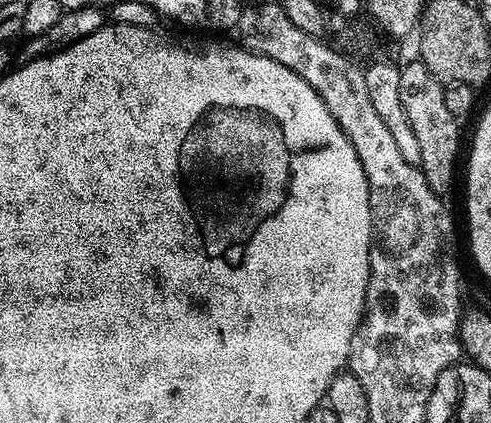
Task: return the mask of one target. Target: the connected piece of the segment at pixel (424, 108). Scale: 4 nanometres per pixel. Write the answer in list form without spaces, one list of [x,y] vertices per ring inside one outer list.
[[[413,58],[409,65],[404,65],[399,74],[399,98],[403,101],[403,110],[407,110],[407,122],[411,122],[411,130],[415,130],[415,138],[419,142],[421,172],[427,178],[427,186],[431,186],[433,193],[439,197],[448,197],[453,188],[453,175],[457,172],[457,151],[461,148],[462,125],[447,110],[447,98],[442,81],[438,80],[420,59]]]

